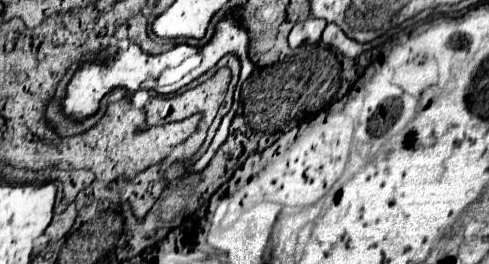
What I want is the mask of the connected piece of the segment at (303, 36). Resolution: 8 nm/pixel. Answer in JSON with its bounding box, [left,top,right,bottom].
[288,16,326,48]

